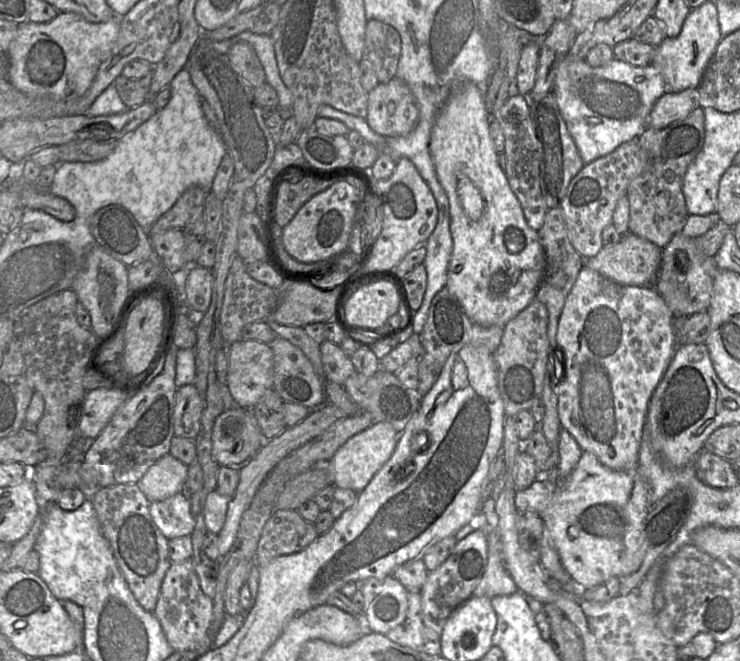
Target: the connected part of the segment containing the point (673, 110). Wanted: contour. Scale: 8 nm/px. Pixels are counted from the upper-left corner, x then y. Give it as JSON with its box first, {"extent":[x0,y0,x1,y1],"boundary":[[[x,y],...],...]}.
{"extent":[646,89,697,129],"boundary":[[[696,89],[665,92],[654,104],[646,127],[662,129],[684,119],[697,106]]]}

